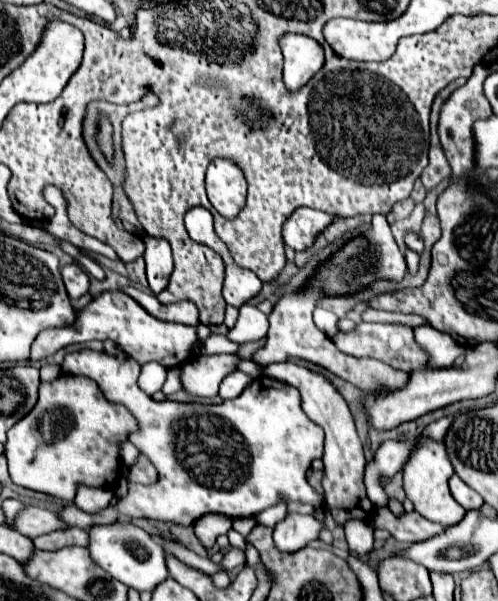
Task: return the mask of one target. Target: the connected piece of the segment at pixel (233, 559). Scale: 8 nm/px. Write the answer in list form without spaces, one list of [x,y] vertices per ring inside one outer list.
[[[231,548],[231,550],[224,556],[220,562],[224,571],[230,571],[239,565],[246,564],[246,555],[241,550]]]

